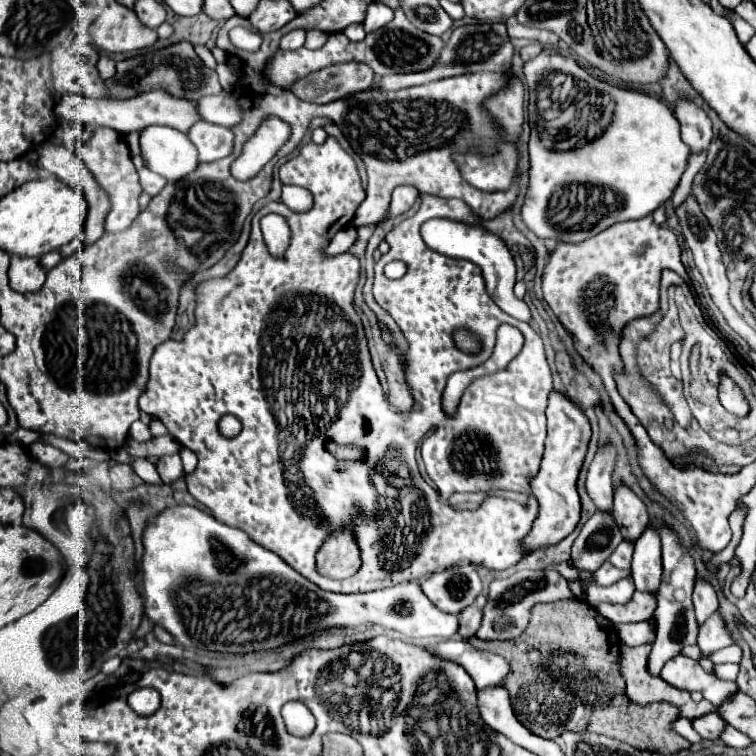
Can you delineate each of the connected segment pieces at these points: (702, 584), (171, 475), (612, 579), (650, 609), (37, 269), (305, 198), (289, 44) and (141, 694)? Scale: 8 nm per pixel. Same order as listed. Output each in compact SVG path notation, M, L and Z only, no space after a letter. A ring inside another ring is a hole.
M700 577L696 579L696 585L694 585L694 609L696 609L698 623L704 623L718 609L718 595L712 583Z
M164 455L164 457L160 457L158 463L156 463L156 469L158 469L164 483L172 483L172 481L180 479L180 475L184 475L180 455Z
M608 561L594 573L594 581L598 585L612 585L624 577L630 577L630 571L622 571L622 569L616 569L614 565L610 565Z
M636 591L632 601L626 605L610 605L600 603L596 611L610 619L612 623L636 623L636 621L650 621L656 611L656 595L646 591Z
M12 259L8 277L14 291L32 293L44 285L46 269L40 265L40 259Z
M284 185L280 201L294 213L306 213L312 209L312 193L304 187Z
M294 29L290 33L286 33L280 41L280 49L300 49L304 45L304 39L306 39L306 31L304 29Z
M141 688L127 698L129 706L139 715L151 715L160 707L160 694L154 688Z

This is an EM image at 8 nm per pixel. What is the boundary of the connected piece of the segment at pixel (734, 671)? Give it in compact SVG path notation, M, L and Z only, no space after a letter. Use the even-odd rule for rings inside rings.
M722 663L722 665L716 665L716 677L734 681L736 675L738 675L738 665L736 665L736 663Z

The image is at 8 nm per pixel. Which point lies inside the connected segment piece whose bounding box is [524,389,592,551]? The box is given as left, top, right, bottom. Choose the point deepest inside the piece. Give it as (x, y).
(569, 432)

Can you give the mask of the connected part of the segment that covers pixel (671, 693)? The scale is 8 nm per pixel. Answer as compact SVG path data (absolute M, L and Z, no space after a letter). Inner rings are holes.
M622 645L622 649L620 649L620 667L622 667L622 675L626 679L626 693L628 693L628 697L634 703L646 705L646 703L654 703L654 701L668 701L668 703L672 703L672 705L676 705L680 709L682 717L688 717L688 719L698 719L698 717L714 711L712 703L708 703L706 699L702 699L700 703L696 703L696 701L692 701L692 697L690 697L688 691L672 687L662 677L650 675L646 663L648 663L648 645L640 645L640 647Z

